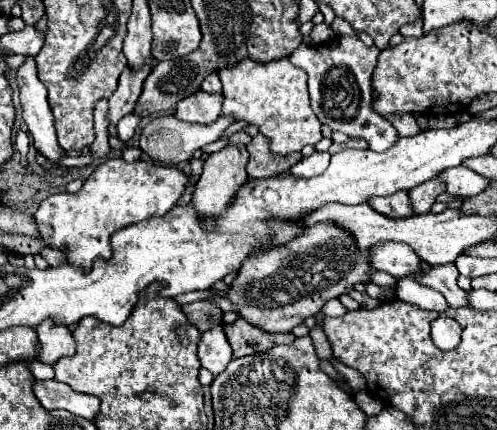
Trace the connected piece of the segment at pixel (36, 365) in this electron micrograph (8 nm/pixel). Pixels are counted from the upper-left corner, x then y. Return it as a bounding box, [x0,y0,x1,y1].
[28,361,54,379]

